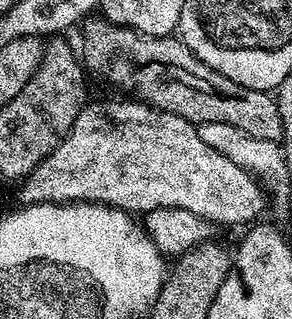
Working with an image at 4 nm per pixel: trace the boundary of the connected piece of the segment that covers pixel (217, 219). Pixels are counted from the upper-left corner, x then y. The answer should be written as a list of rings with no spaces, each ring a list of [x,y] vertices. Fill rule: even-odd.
[[[127,98],[119,99],[123,100],[107,100],[104,104],[88,102],[83,105],[81,114],[77,114],[77,122],[73,122],[73,130],[63,139],[61,146],[57,146],[57,150],[53,150],[53,154],[49,154],[49,158],[45,158],[40,162],[40,164],[22,181],[21,187],[23,187],[23,189],[19,192],[20,201],[18,202],[20,205],[107,204],[111,208],[121,208],[128,214],[136,214],[135,212],[155,212],[158,208],[168,208],[168,210],[184,208],[185,210],[191,211],[196,216],[199,216],[200,219],[210,222],[212,225],[215,223],[243,224],[242,226],[247,226],[252,222],[258,221],[260,217],[262,217],[259,215],[262,214],[263,207],[266,206],[268,200],[262,183],[260,183],[256,177],[249,175],[244,168],[237,166],[237,162],[225,158],[225,154],[213,150],[213,146],[208,146],[207,143],[201,142],[201,134],[196,125],[190,124],[188,120],[181,118],[177,114],[160,112],[158,108],[152,108],[149,104],[132,102]]]

